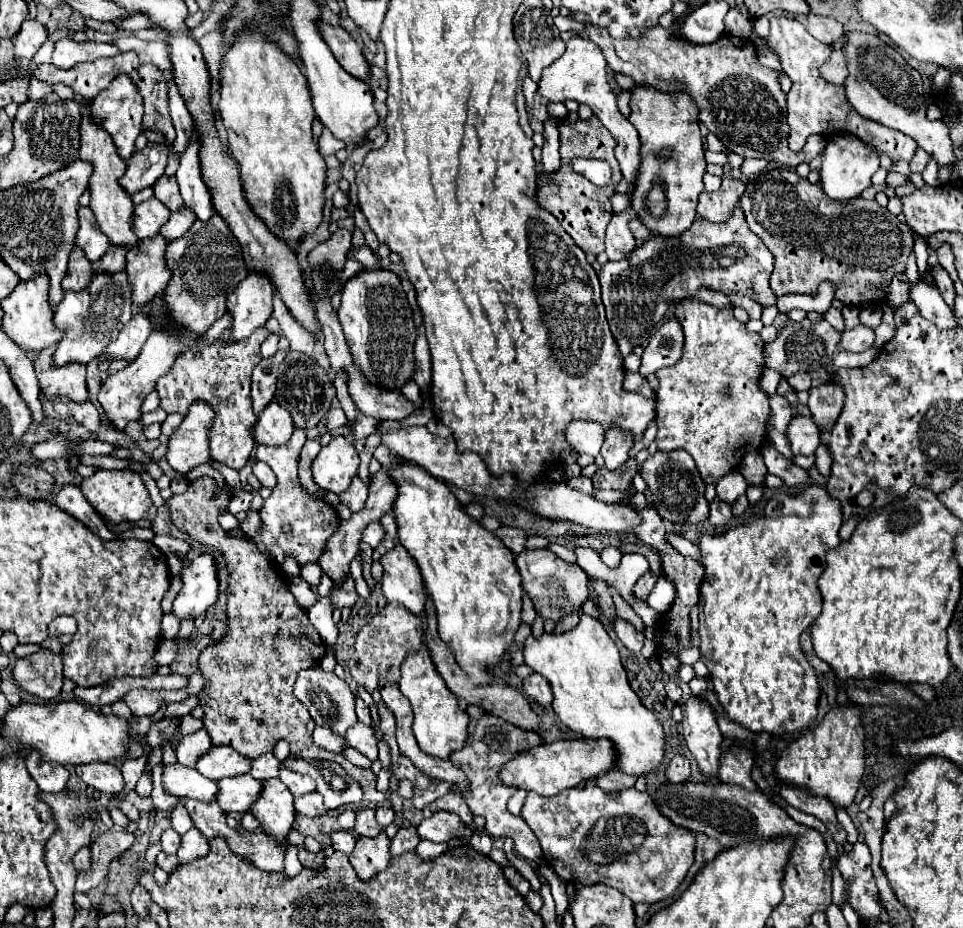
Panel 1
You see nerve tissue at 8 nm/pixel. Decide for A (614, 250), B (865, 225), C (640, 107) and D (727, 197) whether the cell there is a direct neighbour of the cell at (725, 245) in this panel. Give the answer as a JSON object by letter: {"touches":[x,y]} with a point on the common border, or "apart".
{"A":{"touches":[623,258]},"B":{"touches":[764,245]},"C":{"touches":[677,235]},"D":{"touches":[723,221]}}

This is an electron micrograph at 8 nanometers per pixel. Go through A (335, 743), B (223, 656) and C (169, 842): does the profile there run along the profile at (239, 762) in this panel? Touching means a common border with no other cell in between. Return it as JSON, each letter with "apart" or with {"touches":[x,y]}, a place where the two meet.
{"A":"apart","B":{"touches":[234,749]},"C":"apart"}

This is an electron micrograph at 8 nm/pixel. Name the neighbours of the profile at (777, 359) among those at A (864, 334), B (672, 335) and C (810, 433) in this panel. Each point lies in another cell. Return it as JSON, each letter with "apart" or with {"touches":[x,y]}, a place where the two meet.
{"A":{"touches":[840,340]},"B":"apart","C":"apart"}

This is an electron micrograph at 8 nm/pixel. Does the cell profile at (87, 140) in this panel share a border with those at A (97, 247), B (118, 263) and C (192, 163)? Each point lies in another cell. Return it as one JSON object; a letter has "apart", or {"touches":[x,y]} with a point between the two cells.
{"A":{"touches":[98,225]},"B":{"touches":[119,246]},"C":"apart"}

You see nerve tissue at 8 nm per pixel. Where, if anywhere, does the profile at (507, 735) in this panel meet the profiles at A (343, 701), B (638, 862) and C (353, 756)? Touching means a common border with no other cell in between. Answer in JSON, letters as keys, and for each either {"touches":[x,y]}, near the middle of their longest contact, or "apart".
{"A":"apart","B":{"touches":[534,835]},"C":"apart"}

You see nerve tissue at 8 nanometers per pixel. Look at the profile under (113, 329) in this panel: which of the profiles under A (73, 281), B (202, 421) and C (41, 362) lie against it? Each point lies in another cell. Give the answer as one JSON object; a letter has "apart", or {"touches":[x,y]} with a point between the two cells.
{"A":{"touches":[85,287]},"B":"apart","C":{"touches":[64,364]}}

